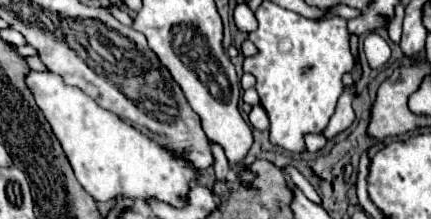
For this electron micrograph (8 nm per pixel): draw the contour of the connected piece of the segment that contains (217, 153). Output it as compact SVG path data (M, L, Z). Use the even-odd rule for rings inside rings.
M213 144L213 156L215 156L215 174L219 182L227 182L227 174L229 174L229 162L225 160L225 152L221 152L221 148L217 148L217 144Z

